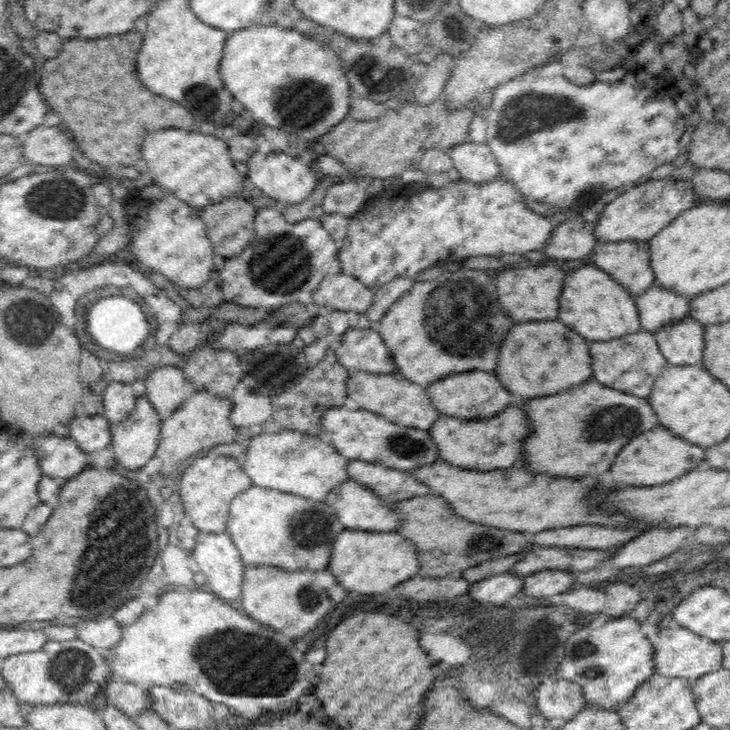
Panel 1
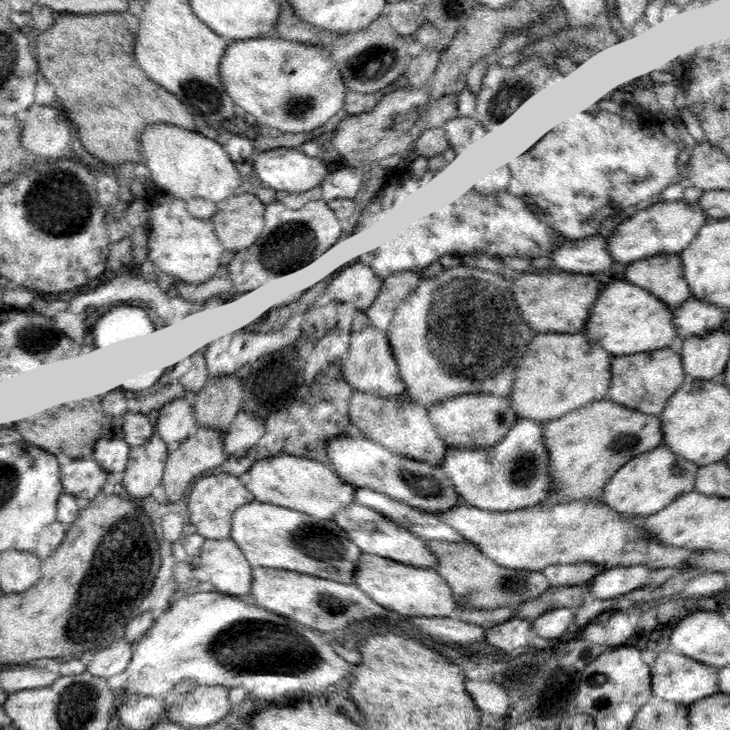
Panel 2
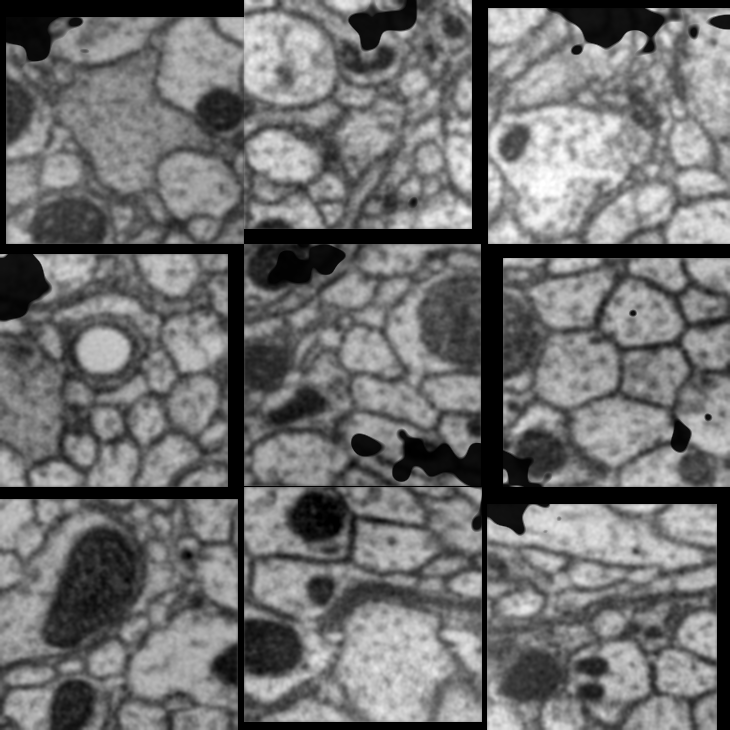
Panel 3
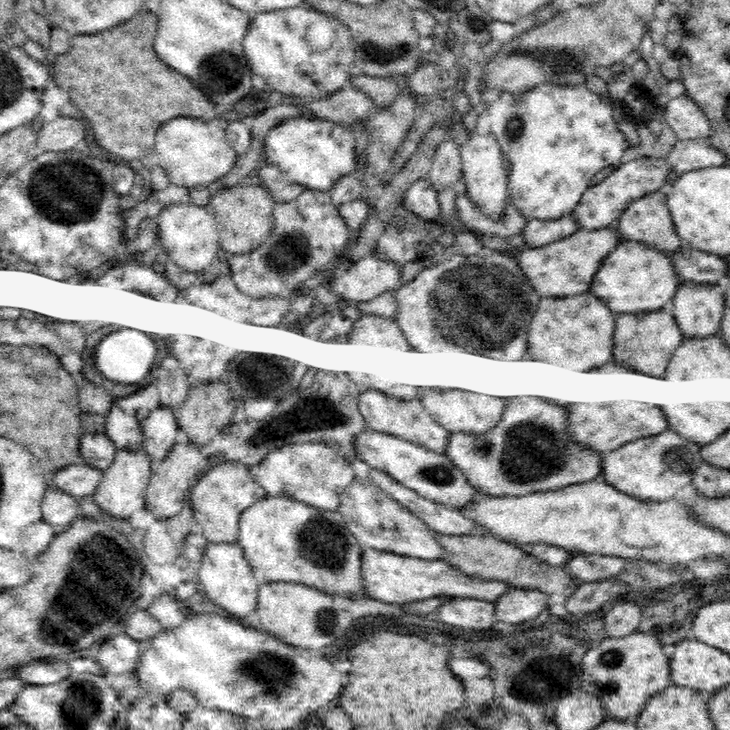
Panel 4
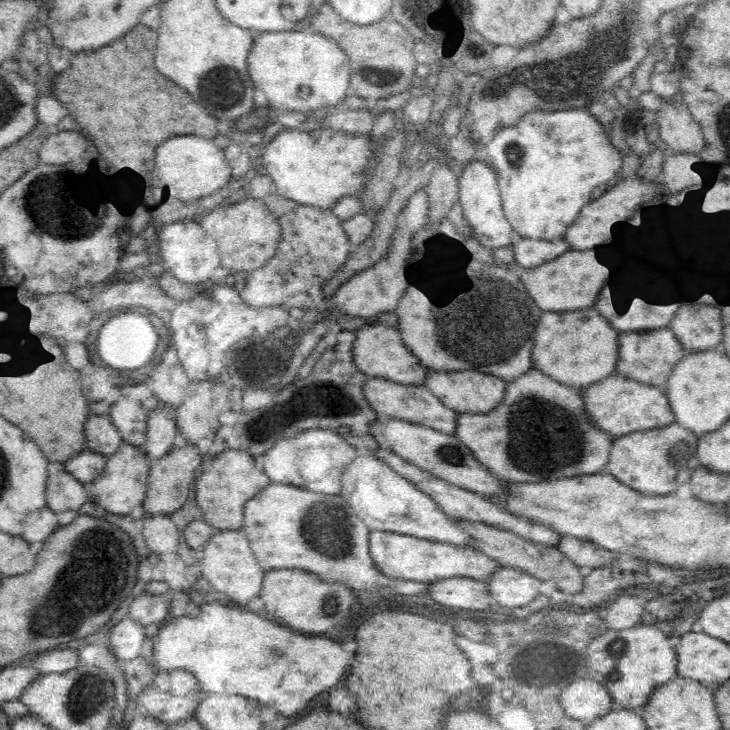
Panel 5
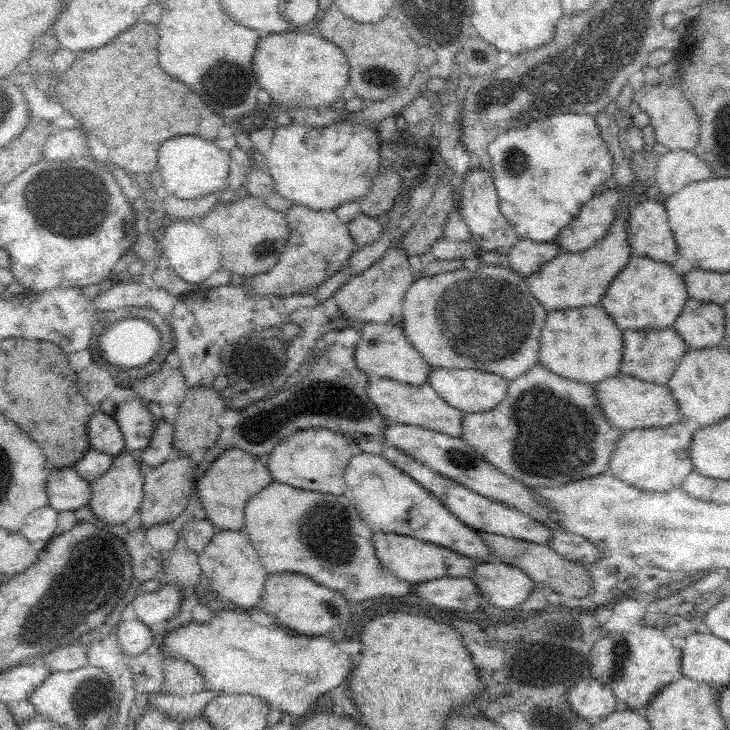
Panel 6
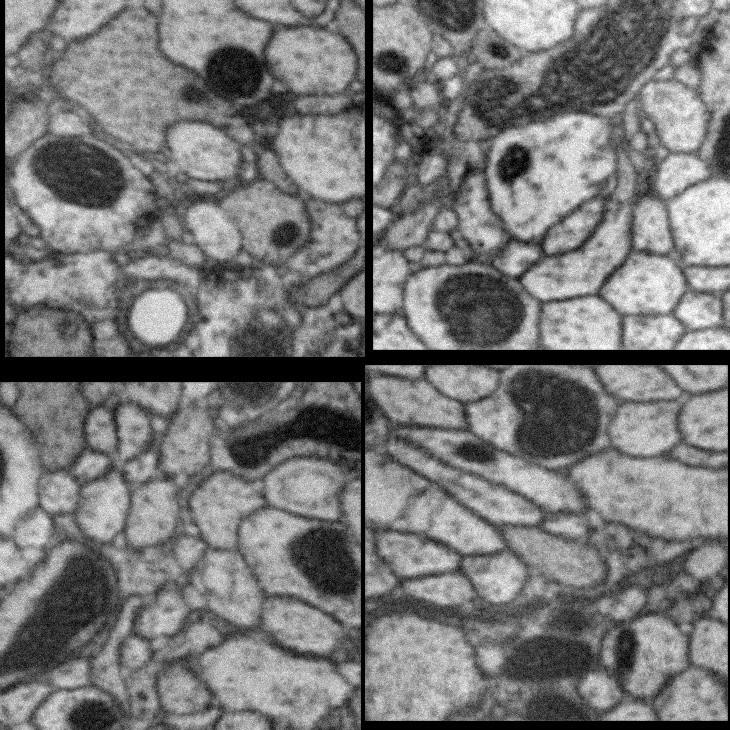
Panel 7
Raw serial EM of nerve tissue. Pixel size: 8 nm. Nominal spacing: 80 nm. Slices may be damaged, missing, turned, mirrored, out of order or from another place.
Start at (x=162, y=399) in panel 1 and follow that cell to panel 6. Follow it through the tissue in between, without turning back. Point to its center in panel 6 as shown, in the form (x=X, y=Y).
(x=161, y=449)

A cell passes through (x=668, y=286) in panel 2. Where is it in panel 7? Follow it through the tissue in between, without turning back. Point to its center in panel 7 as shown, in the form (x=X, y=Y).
(x=652, y=233)

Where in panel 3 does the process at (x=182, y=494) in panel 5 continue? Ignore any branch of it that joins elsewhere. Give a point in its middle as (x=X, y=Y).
(x=163, y=462)

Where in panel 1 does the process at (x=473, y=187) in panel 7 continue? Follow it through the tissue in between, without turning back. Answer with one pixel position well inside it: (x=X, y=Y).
(x=476, y=163)

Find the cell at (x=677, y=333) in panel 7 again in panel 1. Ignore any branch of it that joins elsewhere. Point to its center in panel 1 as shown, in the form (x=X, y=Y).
(x=628, y=365)

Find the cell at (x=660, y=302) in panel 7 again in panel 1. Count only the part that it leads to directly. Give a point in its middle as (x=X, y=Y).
(x=595, y=306)

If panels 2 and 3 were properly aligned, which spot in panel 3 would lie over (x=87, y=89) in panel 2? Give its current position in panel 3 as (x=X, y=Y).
(x=104, y=135)

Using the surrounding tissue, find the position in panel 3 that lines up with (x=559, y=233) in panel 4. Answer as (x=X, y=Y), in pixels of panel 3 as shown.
(x=573, y=265)

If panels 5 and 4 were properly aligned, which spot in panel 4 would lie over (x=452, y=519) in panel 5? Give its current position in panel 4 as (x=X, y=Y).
(x=449, y=541)

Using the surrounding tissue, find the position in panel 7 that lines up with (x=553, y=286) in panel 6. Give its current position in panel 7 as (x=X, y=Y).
(x=542, y=282)

